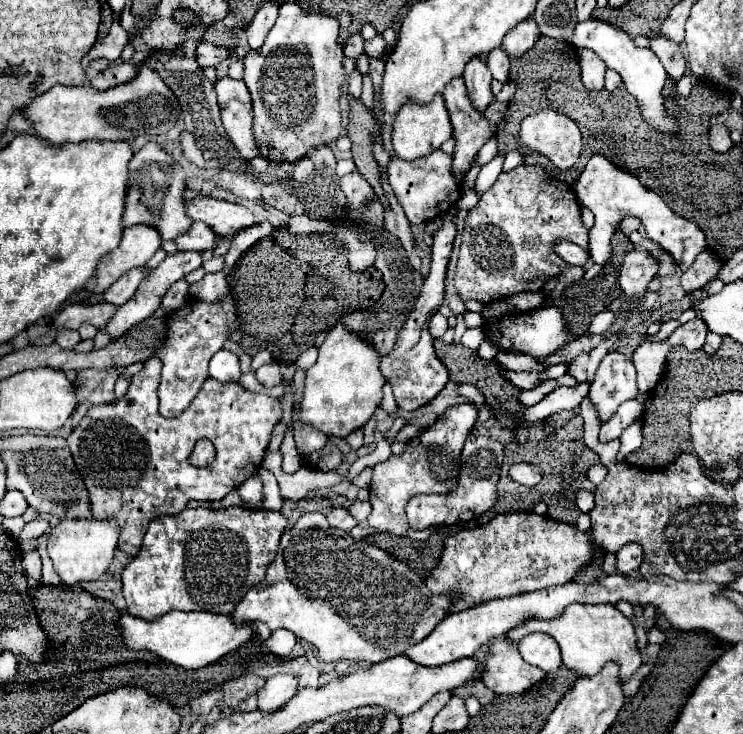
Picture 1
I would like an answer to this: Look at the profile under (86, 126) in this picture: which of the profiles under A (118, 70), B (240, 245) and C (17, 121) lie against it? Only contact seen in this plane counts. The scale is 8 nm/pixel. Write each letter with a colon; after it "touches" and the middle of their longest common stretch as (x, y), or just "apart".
A: touches (116, 85)
B: apart
C: touches (26, 119)

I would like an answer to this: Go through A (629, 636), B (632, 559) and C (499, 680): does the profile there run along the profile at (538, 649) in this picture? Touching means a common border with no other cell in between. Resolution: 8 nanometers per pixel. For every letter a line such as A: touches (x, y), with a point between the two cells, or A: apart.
A: touches (552, 637)
B: apart
C: touches (528, 662)

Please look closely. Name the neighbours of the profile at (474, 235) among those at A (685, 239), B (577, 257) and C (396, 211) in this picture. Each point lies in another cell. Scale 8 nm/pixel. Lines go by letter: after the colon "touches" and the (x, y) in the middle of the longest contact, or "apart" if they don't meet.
A: touches (576, 196)
B: touches (568, 241)
C: apart

